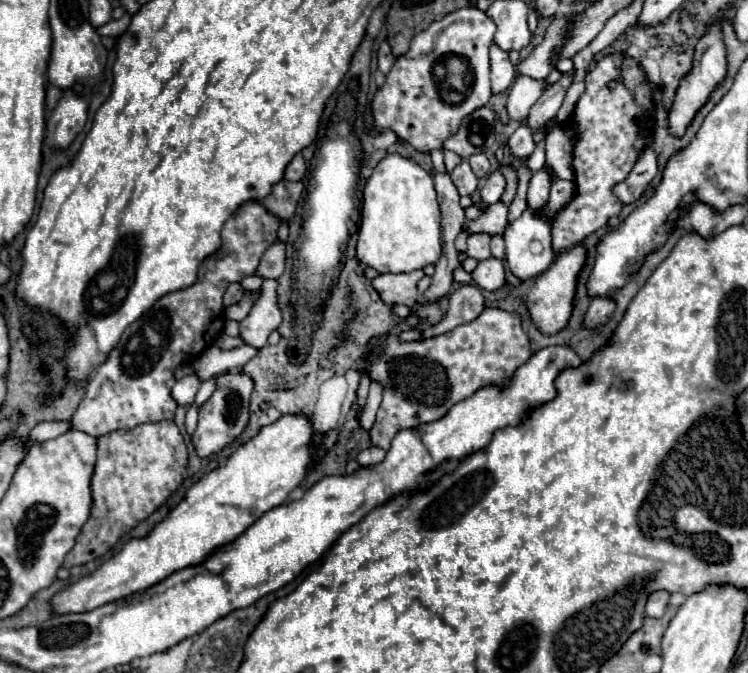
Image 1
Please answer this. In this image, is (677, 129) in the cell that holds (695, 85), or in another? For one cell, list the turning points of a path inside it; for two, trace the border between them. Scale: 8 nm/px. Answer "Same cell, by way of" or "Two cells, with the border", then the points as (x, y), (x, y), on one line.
Same cell, by way of (682, 107)

